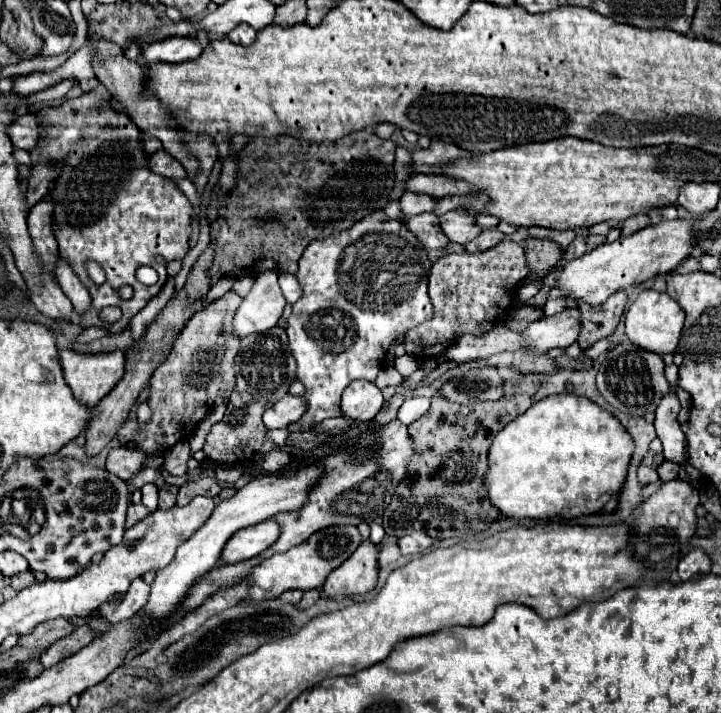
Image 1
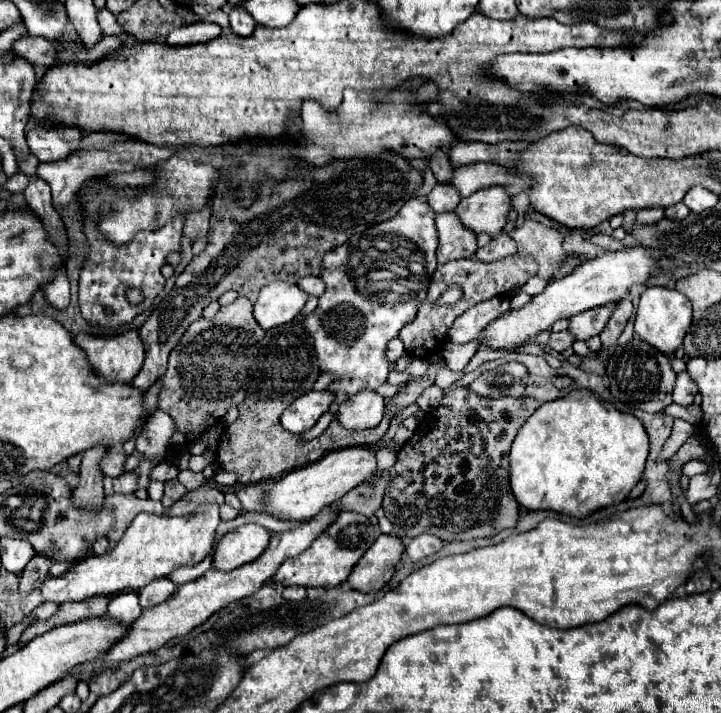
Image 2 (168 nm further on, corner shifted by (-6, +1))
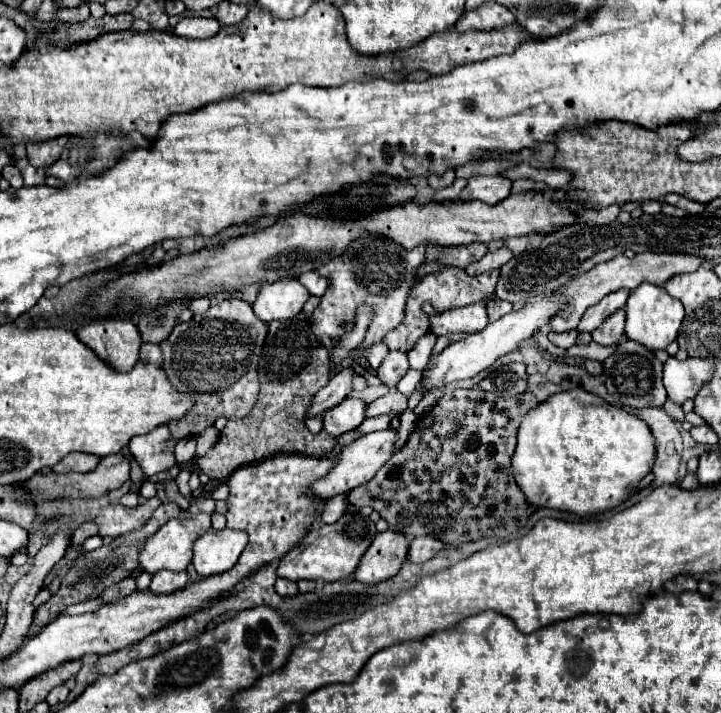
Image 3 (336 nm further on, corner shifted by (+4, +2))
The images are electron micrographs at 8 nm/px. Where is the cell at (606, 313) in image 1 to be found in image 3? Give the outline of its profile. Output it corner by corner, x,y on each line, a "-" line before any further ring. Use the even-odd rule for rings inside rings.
624,309
610,315
598,329
592,331
592,339
600,345
618,345
624,335

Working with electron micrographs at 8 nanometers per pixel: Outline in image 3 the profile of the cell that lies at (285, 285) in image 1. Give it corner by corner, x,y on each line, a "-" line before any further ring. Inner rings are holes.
310,271
310,273
306,273
306,275
300,275
298,281
300,281
312,295
316,295
316,297
322,297
324,291
326,291
326,287
328,287
328,279
322,277
322,275
318,275
316,271

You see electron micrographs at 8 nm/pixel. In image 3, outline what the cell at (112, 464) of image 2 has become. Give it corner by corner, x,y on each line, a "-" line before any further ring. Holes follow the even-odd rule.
68,453
62,461
58,461
52,471
54,473
70,473
70,471
76,471
76,473
86,473
86,471
92,471
96,469
98,465
98,457
96,455
88,455
88,453

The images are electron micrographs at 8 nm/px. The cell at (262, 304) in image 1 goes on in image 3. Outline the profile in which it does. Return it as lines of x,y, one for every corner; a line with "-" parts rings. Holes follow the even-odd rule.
288,279
262,285
258,299
252,307
258,319
270,323
274,319
296,317
308,299
310,291
306,291
306,287
298,283
298,279

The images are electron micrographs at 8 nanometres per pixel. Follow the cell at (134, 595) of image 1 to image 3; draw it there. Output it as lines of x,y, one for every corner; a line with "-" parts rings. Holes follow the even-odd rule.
158,571
150,583
152,593
174,593
188,585
188,573
186,571

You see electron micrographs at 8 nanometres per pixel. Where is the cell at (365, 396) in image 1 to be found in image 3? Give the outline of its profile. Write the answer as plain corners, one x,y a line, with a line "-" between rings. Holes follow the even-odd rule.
348,397
340,405
324,413
324,431
334,437
346,431
352,431
364,421
364,411
366,411
366,405
360,399

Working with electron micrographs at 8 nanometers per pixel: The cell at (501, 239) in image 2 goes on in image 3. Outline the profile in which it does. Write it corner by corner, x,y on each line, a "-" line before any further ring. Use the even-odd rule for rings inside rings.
496,249
496,251
488,251
480,261
472,263
466,267
468,275
480,275
492,269
500,269
510,257
514,257
514,253
510,249

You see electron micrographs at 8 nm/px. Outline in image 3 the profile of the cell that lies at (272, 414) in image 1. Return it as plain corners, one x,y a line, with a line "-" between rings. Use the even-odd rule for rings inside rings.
346,367
346,369
338,371
336,375
332,375
330,383
314,395
308,415
320,415
320,413
328,411
330,407
336,407
338,403
342,403
352,391
352,377
354,375
356,375
354,367

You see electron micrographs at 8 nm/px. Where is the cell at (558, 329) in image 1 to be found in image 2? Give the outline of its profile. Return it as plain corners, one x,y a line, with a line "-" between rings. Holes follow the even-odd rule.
606,304
600,308
592,308
586,310
582,314
576,314
568,320
568,332
576,338
576,340
588,340
590,336
596,336
602,332
602,328
606,326
610,312
612,312
614,304

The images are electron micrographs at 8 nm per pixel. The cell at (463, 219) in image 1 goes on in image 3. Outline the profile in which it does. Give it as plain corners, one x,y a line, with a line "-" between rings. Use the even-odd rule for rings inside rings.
498,175
498,177
472,177
468,179
468,185
460,193
460,201
484,201
488,205
500,203
510,195
512,181

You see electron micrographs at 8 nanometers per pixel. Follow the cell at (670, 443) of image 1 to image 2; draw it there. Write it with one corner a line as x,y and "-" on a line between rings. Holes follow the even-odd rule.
686,372
678,374
676,386
674,386
674,394
672,394
674,402
680,404
680,406
690,406
696,392
698,392
698,386
692,382
692,378

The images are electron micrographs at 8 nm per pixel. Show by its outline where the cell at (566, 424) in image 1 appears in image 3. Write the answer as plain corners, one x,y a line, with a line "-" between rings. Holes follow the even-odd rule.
580,391
548,397
532,409
518,431
512,469
534,507
594,515
618,507
654,467
654,435
636,415

